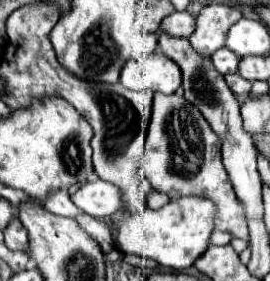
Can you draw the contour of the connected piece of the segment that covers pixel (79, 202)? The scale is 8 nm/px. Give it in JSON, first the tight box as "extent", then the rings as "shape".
{"extent":[70,180,122,218],"shape":[[[104,180],[86,182],[70,198],[82,212],[86,212],[86,214],[90,214],[94,218],[112,216],[122,206],[118,186],[114,186],[110,182],[104,182]]]}

